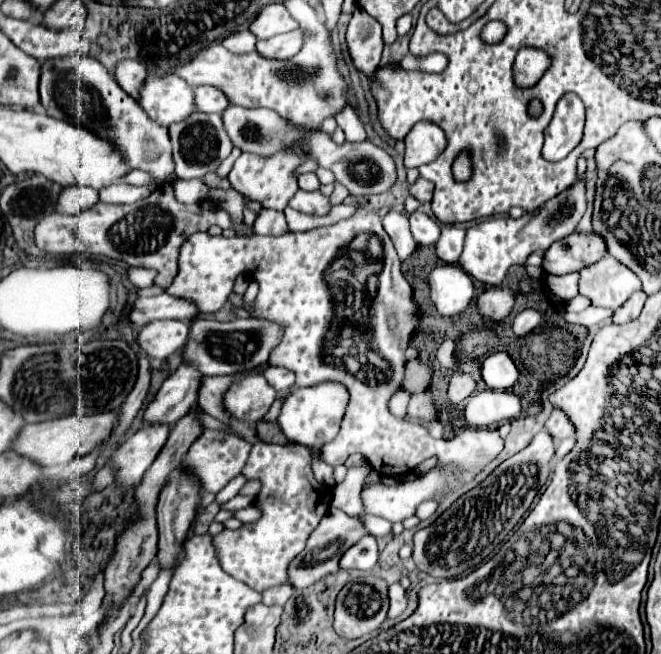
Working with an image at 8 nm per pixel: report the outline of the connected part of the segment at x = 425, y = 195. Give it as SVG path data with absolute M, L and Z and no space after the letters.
M419 178L419 180L411 186L411 196L415 196L419 202L431 202L433 190L435 190L435 186L433 186L431 182Z

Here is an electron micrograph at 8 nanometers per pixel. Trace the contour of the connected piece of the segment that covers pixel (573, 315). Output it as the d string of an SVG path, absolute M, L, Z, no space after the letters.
M590 305L586 309L578 310L577 312L567 311L564 319L568 323L591 328L594 325L603 324L609 316L611 316L611 312L609 312L609 310Z

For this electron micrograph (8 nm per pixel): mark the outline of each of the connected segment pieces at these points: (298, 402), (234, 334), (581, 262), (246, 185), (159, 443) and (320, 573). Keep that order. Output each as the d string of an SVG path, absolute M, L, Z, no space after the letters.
M327 382L327 384L317 384L311 388L299 388L293 396L287 398L287 402L283 404L283 410L277 418L281 430L287 438L291 438L293 442L307 446L311 450L313 474L317 478L317 482L325 484L325 486L333 484L333 468L327 467L327 464L319 458L319 448L337 436L347 402L349 402L349 390L339 382Z
M195 318L191 322L189 340L183 350L183 360L193 368L199 368L201 374L235 374L241 370L251 370L267 362L271 350L279 346L279 338L283 338L283 326L275 326L275 322L267 322L263 318L237 318L231 322Z
M573 232L571 236L555 242L543 258L543 270L547 274L569 274L599 262L607 254L607 246L599 234Z
M295 144L285 146L283 150L279 150L279 154L273 154L267 158L259 158L257 154L241 154L229 174L229 180L237 192L247 196L249 200L261 202L263 208L283 210L287 206L287 202L295 196L295 192L299 190L295 168L301 166L301 162L307 156L309 156L309 150L303 146L295 146Z
M145 424L137 434L123 442L111 456L117 464L117 484L131 488L141 482L147 466L155 462L159 450L167 442L171 426L167 424Z
M329 508L329 512L323 516L323 520L319 522L315 534L309 536L309 544L305 546L303 554L299 554L291 566L289 566L289 582L301 590L307 588L311 584L315 584L317 580L321 580L323 576L337 572L339 570L339 558L355 544L359 542L359 538L363 538L363 534L369 534L367 528L363 526L361 516L347 516L343 510L339 508Z

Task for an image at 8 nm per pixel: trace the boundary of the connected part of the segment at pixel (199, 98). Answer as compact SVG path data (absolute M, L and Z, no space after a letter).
M199 86L193 90L195 102L199 112L217 112L223 114L231 102L227 102L227 96L221 90L215 90L215 86Z

